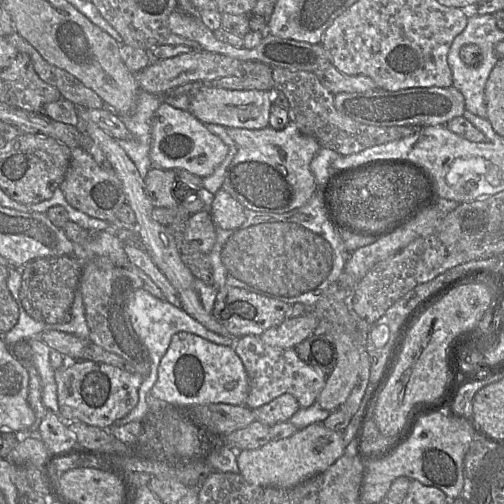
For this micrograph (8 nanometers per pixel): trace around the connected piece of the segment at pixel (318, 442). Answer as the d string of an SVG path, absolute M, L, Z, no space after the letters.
M315 422L292 436L271 440L257 449L237 451L240 474L252 485L291 488L325 471L344 454L343 432L335 432Z

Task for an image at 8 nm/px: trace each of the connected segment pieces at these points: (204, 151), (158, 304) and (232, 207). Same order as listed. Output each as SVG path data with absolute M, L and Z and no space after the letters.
M164 102L160 104L152 121L149 155L153 167L165 170L186 170L204 178L215 171L228 151L227 145L189 111L176 109Z
M138 289L133 293L129 301L129 315L135 332L148 349L151 358L151 369L149 375L144 378L139 388L139 400L137 405L124 418L117 420L113 424L116 427L123 426L129 422L149 424L150 391L157 380L160 361L165 355L173 335L179 332L192 333L218 345L232 345L233 349L234 343L237 339L232 336L221 336L208 330L197 320L188 315L181 307L176 307L167 302L165 299L158 299L143 289Z
M222 188L214 195L209 213L215 227L224 230L236 229L246 220L245 207Z

